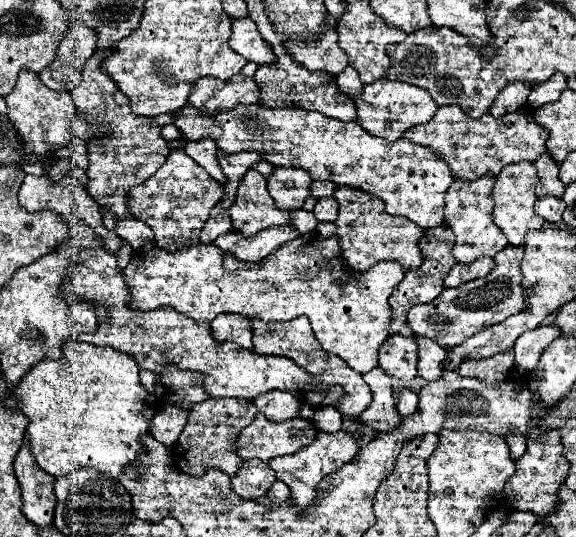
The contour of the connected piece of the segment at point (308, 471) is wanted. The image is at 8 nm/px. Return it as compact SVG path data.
M319 431L311 445L299 449L297 453L275 457L273 461L269 461L269 467L277 473L277 479L283 481L291 489L291 505L299 511L305 511L305 507L313 505L313 499L317 495L317 485L321 483L321 479L325 475L329 475L331 471L337 471L343 465L357 459L359 451L361 451L359 441L351 433L347 433L347 431L337 431L337 433Z

